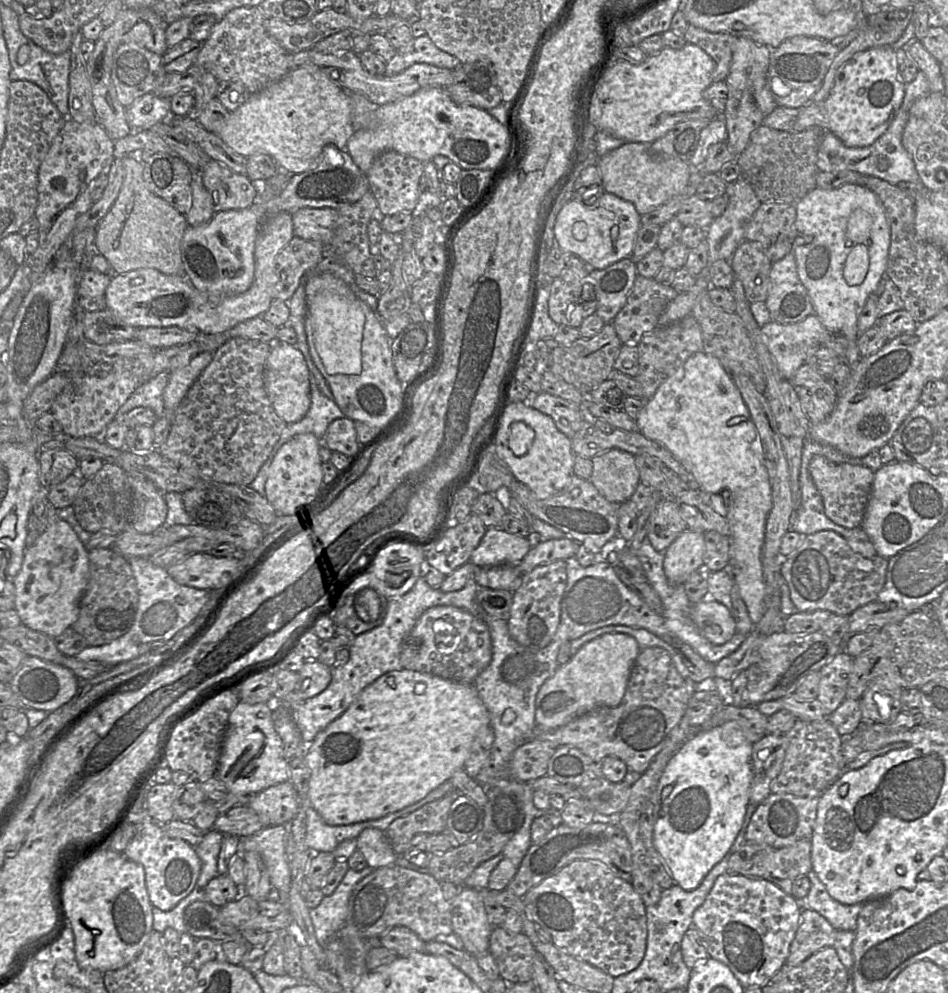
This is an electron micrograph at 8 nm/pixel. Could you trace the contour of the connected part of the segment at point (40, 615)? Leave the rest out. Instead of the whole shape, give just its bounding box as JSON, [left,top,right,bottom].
[13,503,89,638]

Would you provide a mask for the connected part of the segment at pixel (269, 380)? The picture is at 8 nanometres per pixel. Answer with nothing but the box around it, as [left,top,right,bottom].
[264,343,311,424]

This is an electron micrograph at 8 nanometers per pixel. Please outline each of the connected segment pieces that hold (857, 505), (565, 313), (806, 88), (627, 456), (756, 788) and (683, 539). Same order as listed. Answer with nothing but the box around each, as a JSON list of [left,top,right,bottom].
[[808,455,875,529],[548,268,598,328],[768,36,840,108],[590,449,640,502],[751,734,787,804],[663,531,704,585]]

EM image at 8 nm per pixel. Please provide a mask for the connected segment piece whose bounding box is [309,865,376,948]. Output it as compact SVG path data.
M366 866L360 871L348 869L335 891L324 896L320 904L310 909L309 915L313 923L318 943L325 947L330 937L339 930L346 922L349 910L349 897L354 886L374 869Z

